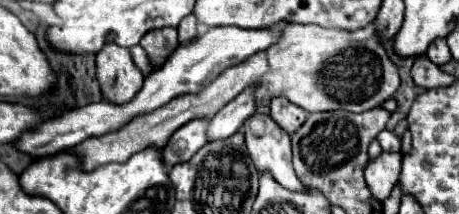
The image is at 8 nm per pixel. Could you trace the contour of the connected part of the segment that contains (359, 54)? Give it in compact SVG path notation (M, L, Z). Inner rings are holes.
M291 23L281 31L277 43L273 43L261 53L255 53L253 57L247 57L241 65L225 69L225 73L221 73L215 81L207 83L205 89L175 97L173 101L169 101L169 105L163 105L161 109L149 113L141 113L113 133L89 137L67 153L73 153L81 161L83 171L93 171L97 165L113 161L125 163L131 155L139 153L141 149L147 149L147 145L163 149L169 137L179 127L193 119L211 119L213 115L217 115L219 109L223 109L229 101L243 93L247 85L255 85L257 93L253 93L253 97L257 103L263 103L265 99L271 101L275 97L285 97L307 113L337 109L363 113L387 101L397 91L399 83L401 79L397 67L389 61L383 45L377 43L373 25L367 25L353 33L345 33L341 29L323 29L319 25Z

